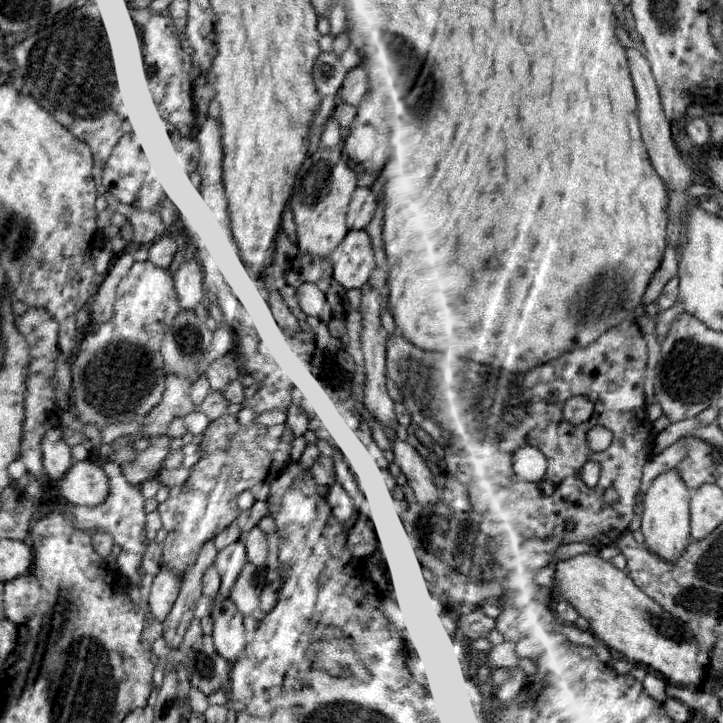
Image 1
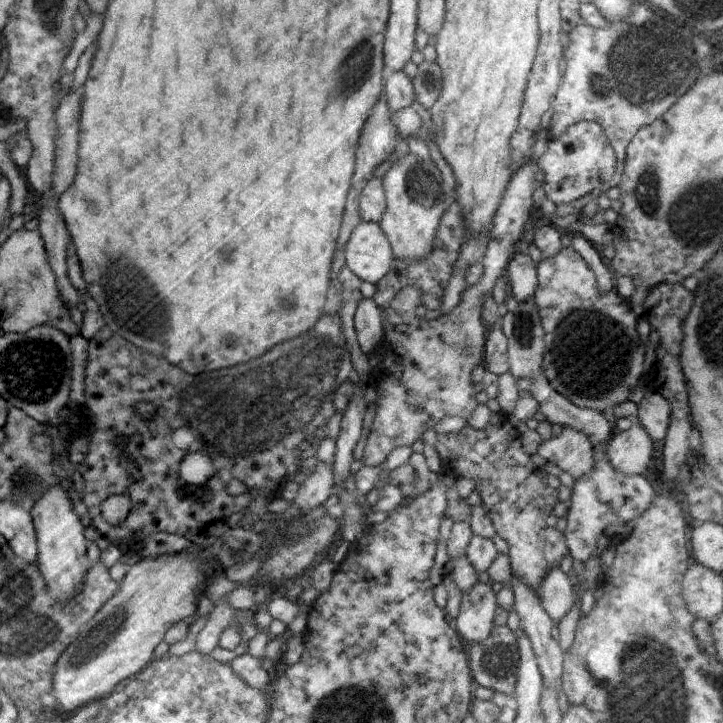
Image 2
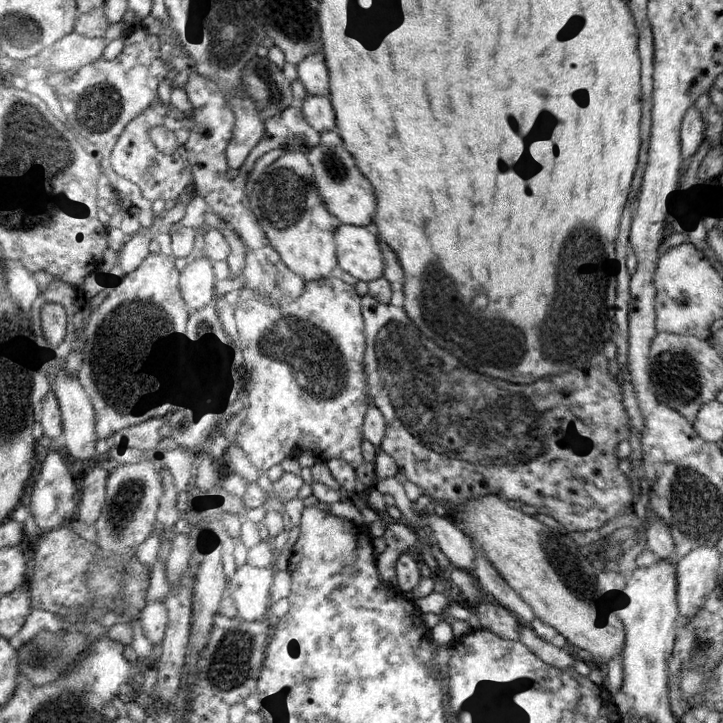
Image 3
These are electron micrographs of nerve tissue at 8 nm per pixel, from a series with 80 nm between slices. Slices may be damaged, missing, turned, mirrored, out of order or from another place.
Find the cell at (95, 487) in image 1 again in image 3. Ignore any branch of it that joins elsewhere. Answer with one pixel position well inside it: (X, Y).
(78, 418)

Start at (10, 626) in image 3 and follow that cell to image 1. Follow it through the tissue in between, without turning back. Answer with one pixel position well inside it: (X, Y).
(24, 594)

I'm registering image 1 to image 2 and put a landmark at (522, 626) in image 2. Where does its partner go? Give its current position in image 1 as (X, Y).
(187, 633)

